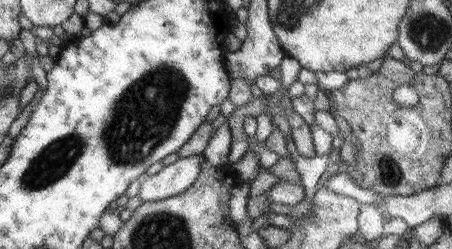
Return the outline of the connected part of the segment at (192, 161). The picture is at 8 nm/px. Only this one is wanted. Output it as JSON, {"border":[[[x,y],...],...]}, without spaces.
{"border":[[[203,154],[179,158],[162,171],[144,181],[139,191],[142,201],[158,201],[186,191],[200,174],[200,164],[204,162]]]}

